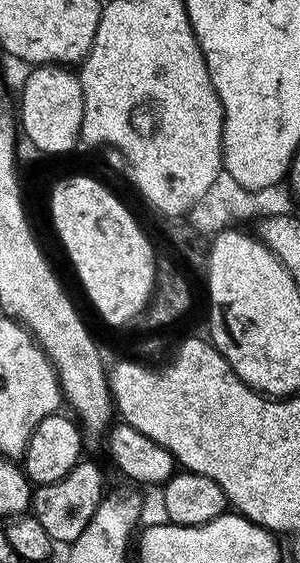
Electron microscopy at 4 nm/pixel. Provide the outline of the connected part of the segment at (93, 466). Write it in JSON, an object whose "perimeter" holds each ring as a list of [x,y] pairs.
{"perimeter":[[[82,458],[59,482],[47,482],[38,484],[33,490],[33,502],[31,505],[31,515],[42,525],[47,534],[58,545],[68,546],[83,534],[87,522],[95,518],[95,510],[99,510],[99,502],[104,498],[107,491],[105,476],[101,473],[101,468],[95,461],[89,458]]]}

